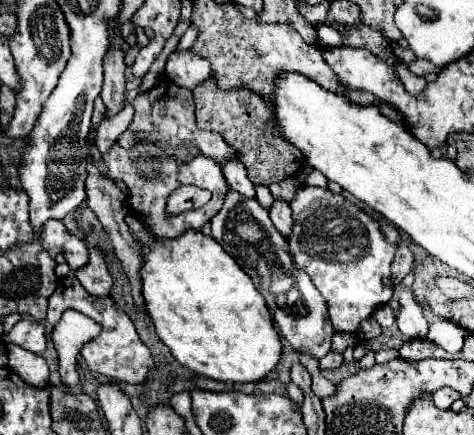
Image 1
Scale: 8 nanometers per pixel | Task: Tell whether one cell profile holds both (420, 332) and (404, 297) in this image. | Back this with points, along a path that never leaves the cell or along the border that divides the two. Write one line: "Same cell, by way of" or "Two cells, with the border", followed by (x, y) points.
Same cell, by way of (415, 315)

